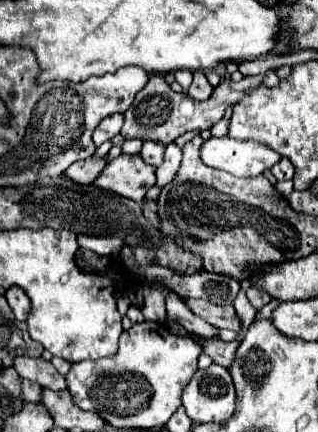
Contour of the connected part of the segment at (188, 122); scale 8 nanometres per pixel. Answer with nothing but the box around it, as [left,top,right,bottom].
[122,70,280,144]

